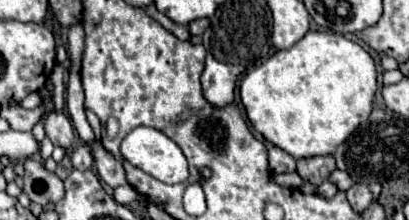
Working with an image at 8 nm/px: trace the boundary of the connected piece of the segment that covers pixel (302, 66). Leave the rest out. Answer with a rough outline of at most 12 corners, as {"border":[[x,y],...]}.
{"border":[[309,31],[239,85],[255,131],[295,159],[369,119],[371,55]]}

